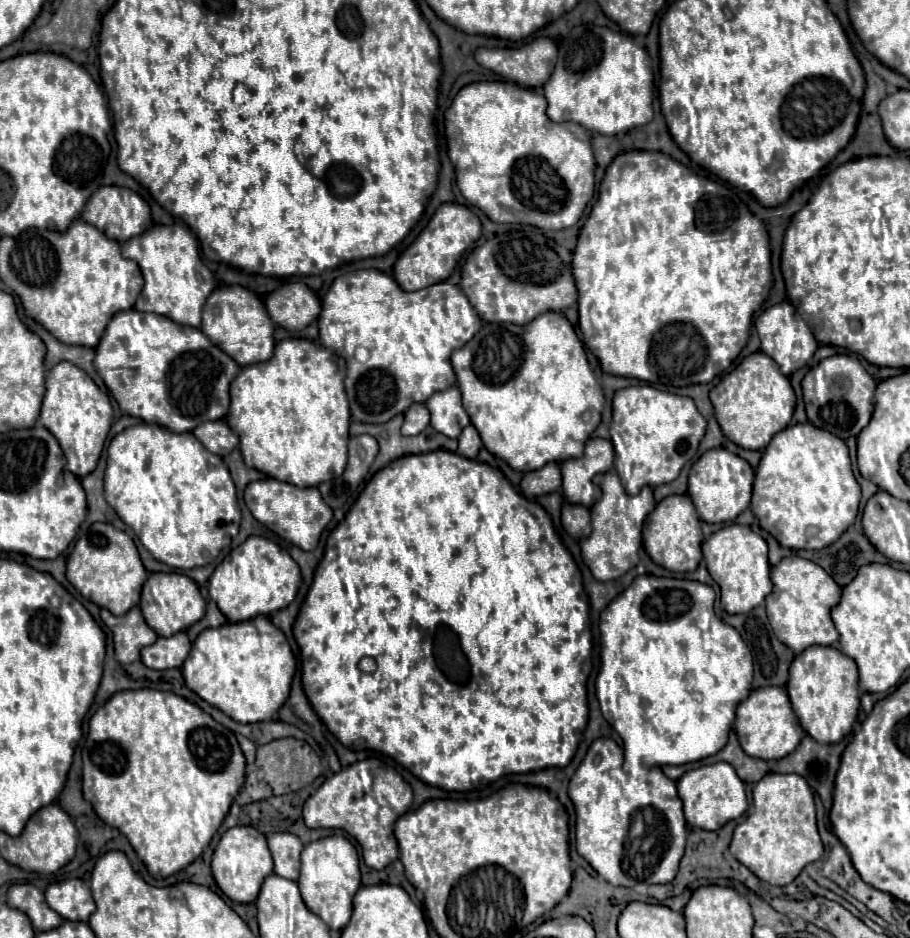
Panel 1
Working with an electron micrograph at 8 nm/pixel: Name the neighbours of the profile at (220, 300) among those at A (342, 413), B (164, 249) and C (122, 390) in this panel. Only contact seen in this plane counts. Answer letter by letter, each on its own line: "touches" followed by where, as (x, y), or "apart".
A: touches (261, 361)
B: touches (210, 294)
C: touches (220, 348)

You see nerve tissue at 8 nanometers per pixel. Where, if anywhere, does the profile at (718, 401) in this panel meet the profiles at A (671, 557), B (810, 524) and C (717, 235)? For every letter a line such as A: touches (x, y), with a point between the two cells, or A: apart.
A: apart
B: touches (774, 436)
C: touches (727, 371)

